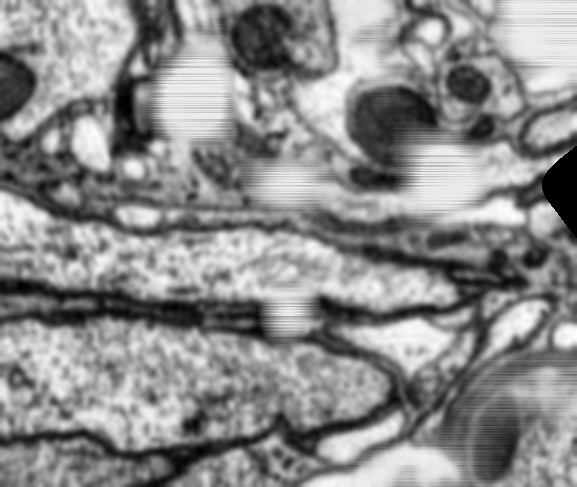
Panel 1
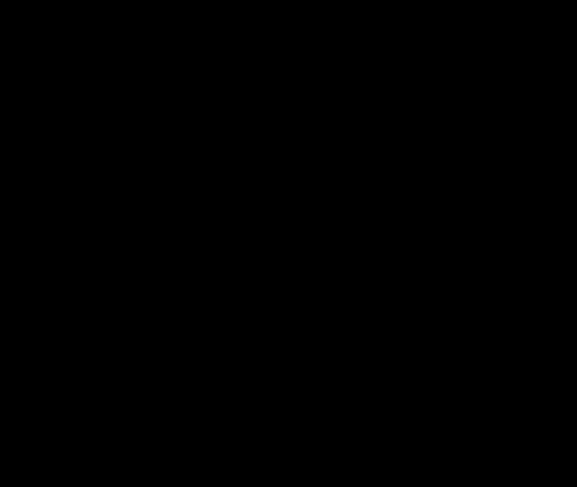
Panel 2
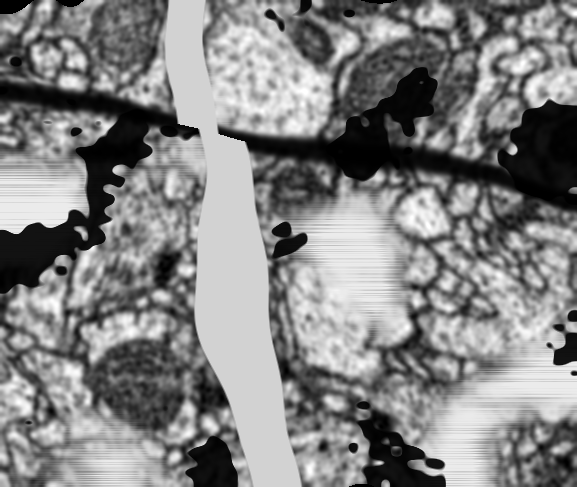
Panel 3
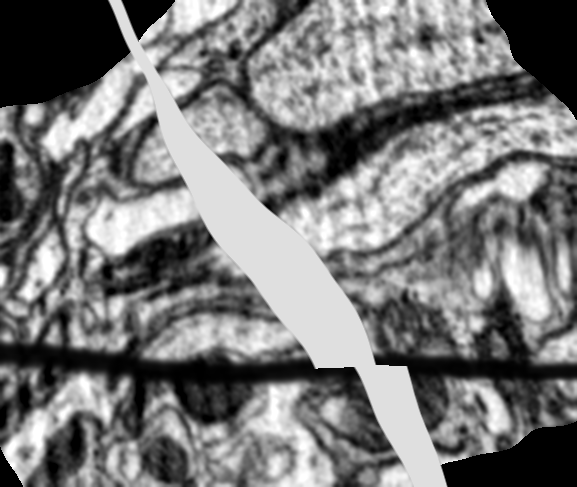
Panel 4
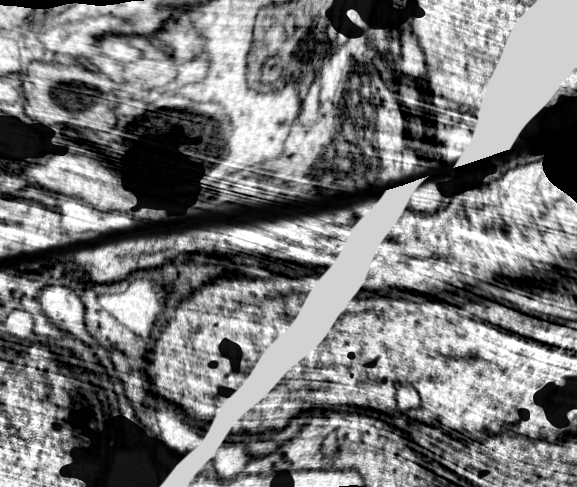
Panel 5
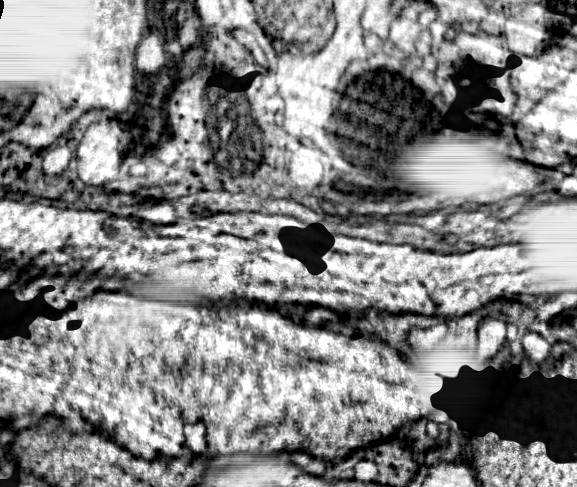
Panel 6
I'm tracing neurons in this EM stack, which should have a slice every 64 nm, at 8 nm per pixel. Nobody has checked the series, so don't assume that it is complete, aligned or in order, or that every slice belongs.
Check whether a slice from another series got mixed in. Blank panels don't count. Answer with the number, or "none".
3

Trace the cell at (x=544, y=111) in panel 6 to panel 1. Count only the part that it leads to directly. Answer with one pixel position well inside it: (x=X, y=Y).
(x=553, y=128)

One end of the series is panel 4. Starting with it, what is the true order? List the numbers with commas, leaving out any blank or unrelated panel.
4, 1, 5, 6

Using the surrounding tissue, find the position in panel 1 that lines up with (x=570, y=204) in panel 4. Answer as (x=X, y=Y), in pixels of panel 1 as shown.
(x=31, y=155)

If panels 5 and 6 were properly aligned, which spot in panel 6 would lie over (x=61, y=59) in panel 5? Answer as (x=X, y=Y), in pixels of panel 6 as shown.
(x=470, y=32)

